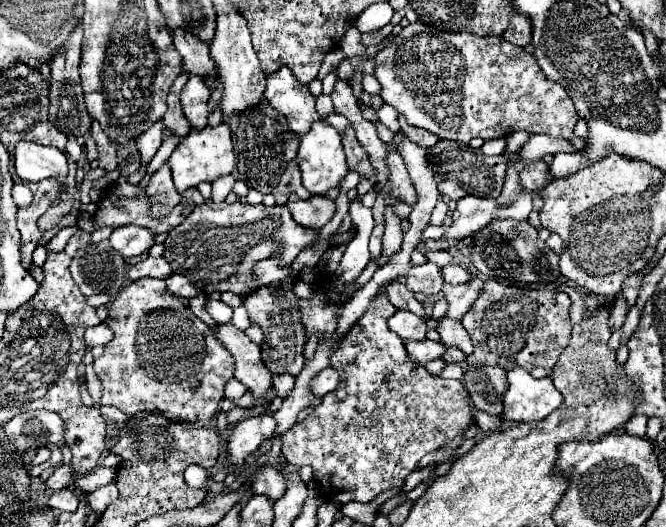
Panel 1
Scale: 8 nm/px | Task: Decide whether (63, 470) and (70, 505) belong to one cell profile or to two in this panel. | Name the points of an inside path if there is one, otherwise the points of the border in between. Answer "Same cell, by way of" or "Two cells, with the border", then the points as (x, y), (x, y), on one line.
Two cells, with the border (52, 492), (61, 491), (71, 486)

